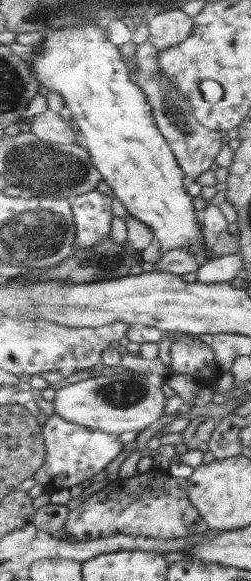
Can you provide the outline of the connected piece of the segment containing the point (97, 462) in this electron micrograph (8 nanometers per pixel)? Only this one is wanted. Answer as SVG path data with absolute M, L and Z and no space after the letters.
M55 411L46 420L43 430L47 455L44 466L38 470L33 480L37 484L41 484L48 492L54 492L54 488L70 489L77 484L80 485L84 480L90 481L92 476L100 474L112 460L116 460L120 456L122 448L125 447L124 443L120 442L118 434L72 424Z

